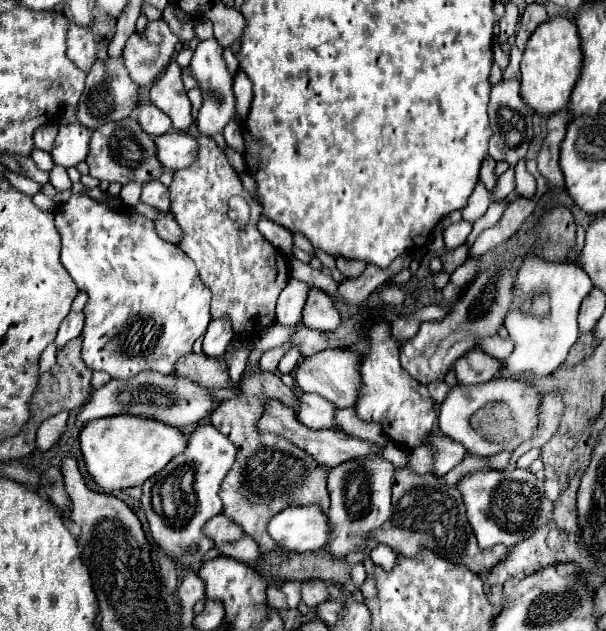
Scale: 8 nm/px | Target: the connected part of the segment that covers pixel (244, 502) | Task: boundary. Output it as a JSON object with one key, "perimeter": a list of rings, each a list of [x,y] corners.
{"perimeter":[[[250,372],[244,374],[240,380],[240,392],[230,398],[222,400],[220,406],[212,412],[212,424],[228,436],[228,440],[236,446],[236,462],[232,470],[226,474],[220,498],[224,502],[224,516],[238,522],[242,530],[256,540],[260,546],[260,554],[276,550],[272,546],[272,538],[268,536],[268,522],[274,514],[288,506],[302,506],[302,504],[316,504],[324,512],[328,512],[328,468],[320,466],[310,454],[294,446],[292,442],[280,438],[278,434],[256,430],[256,418],[264,414],[264,406],[268,400],[276,398],[284,402],[284,406],[296,410],[298,396],[294,390],[284,386],[284,382],[272,372]]]}

